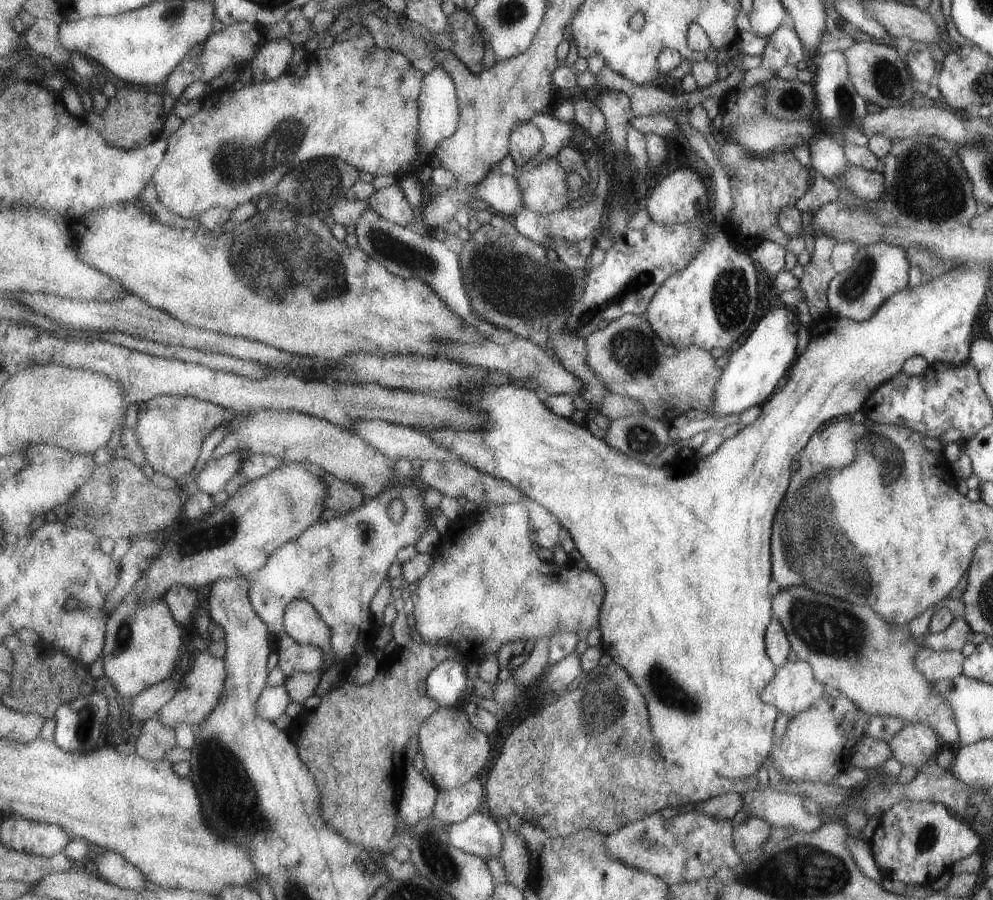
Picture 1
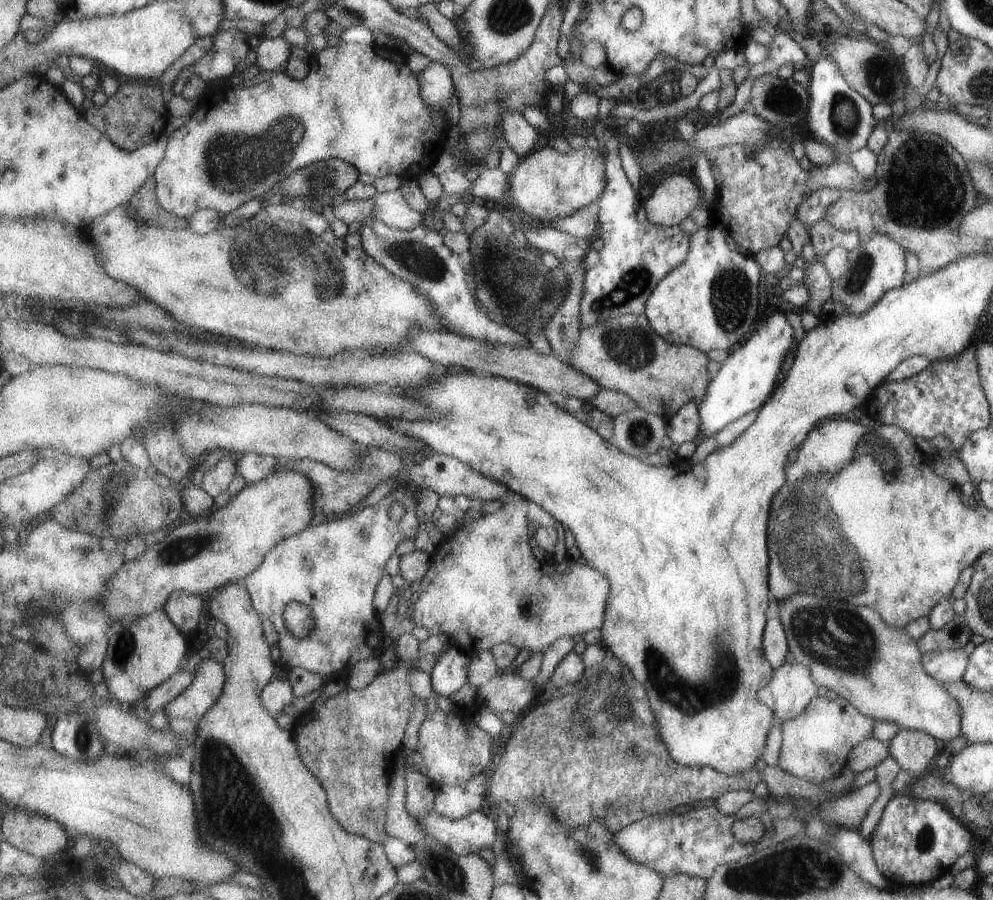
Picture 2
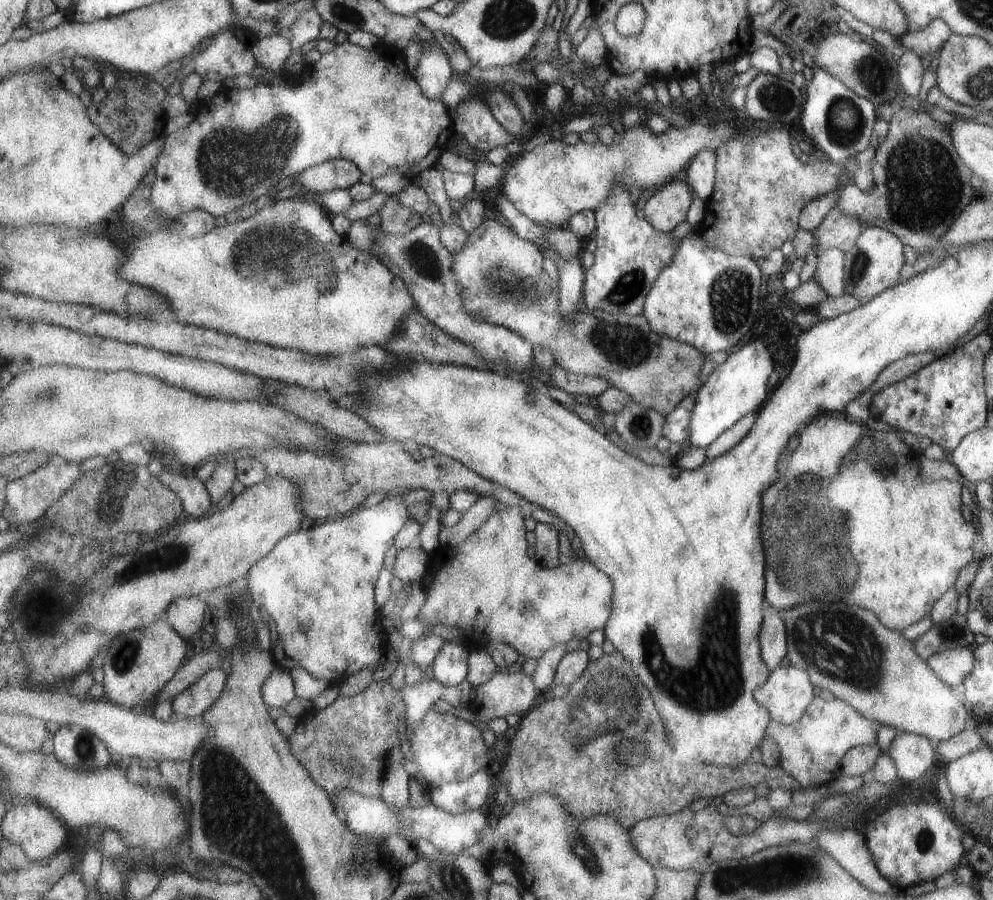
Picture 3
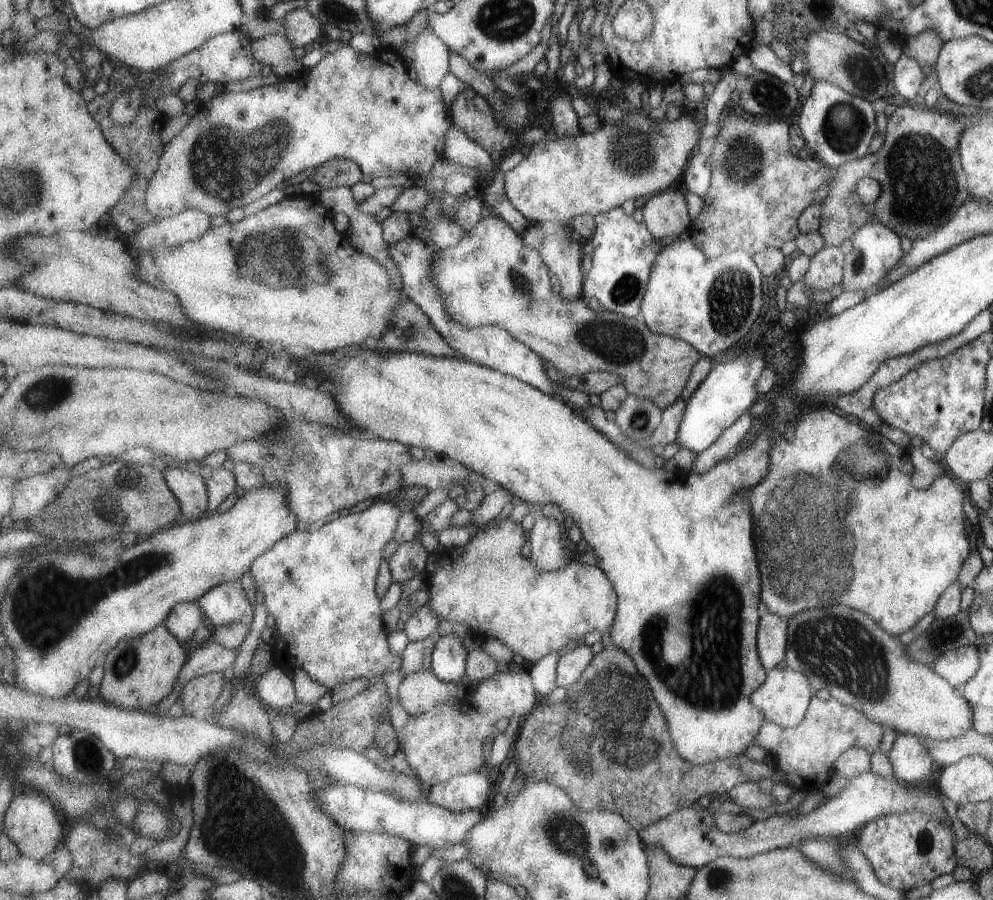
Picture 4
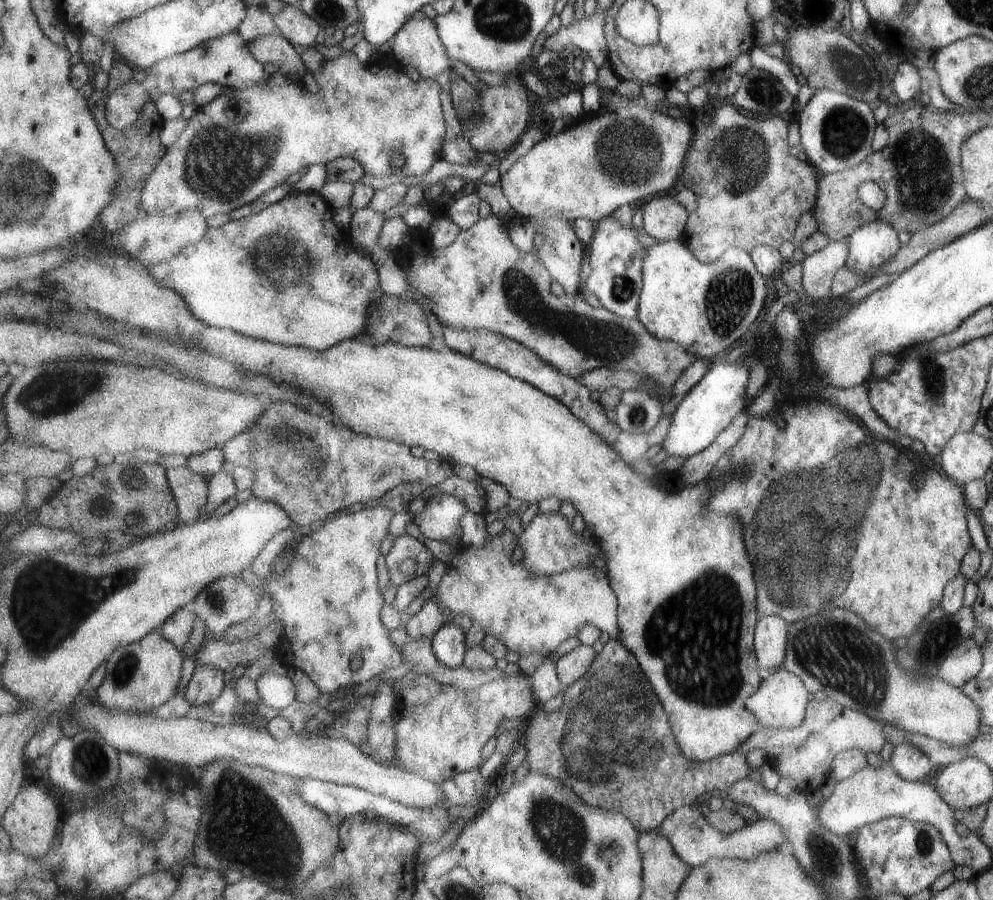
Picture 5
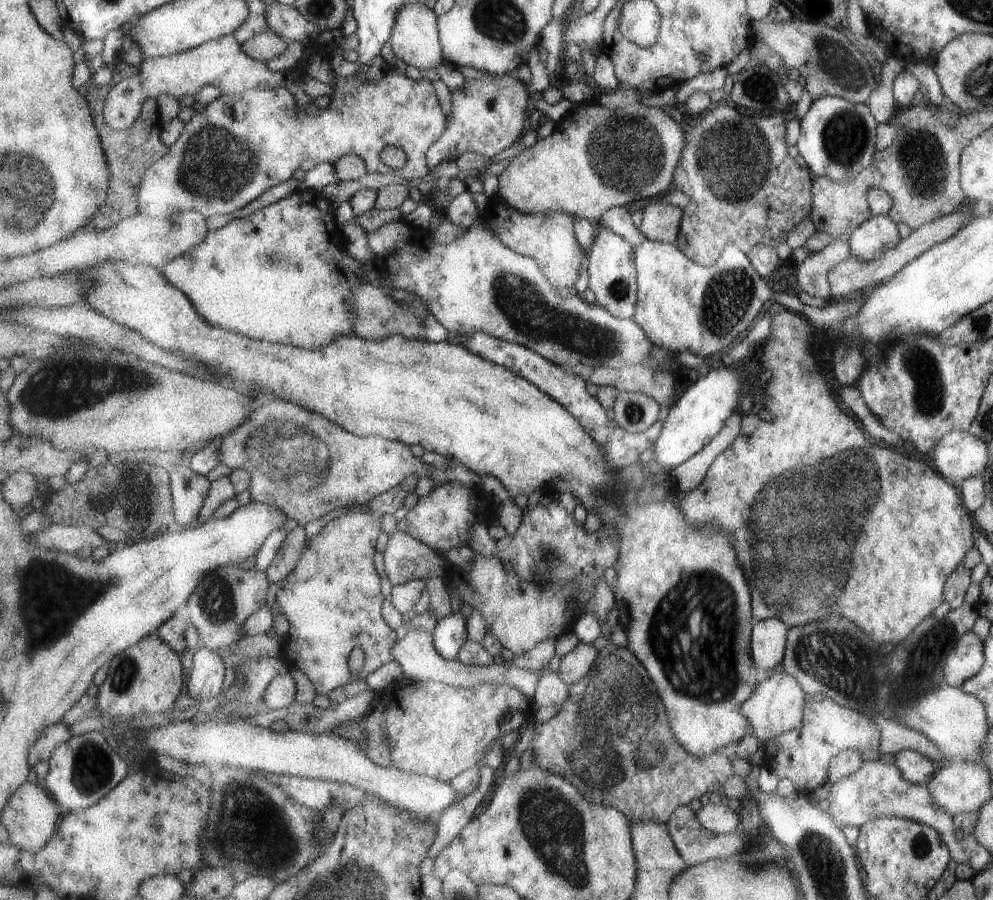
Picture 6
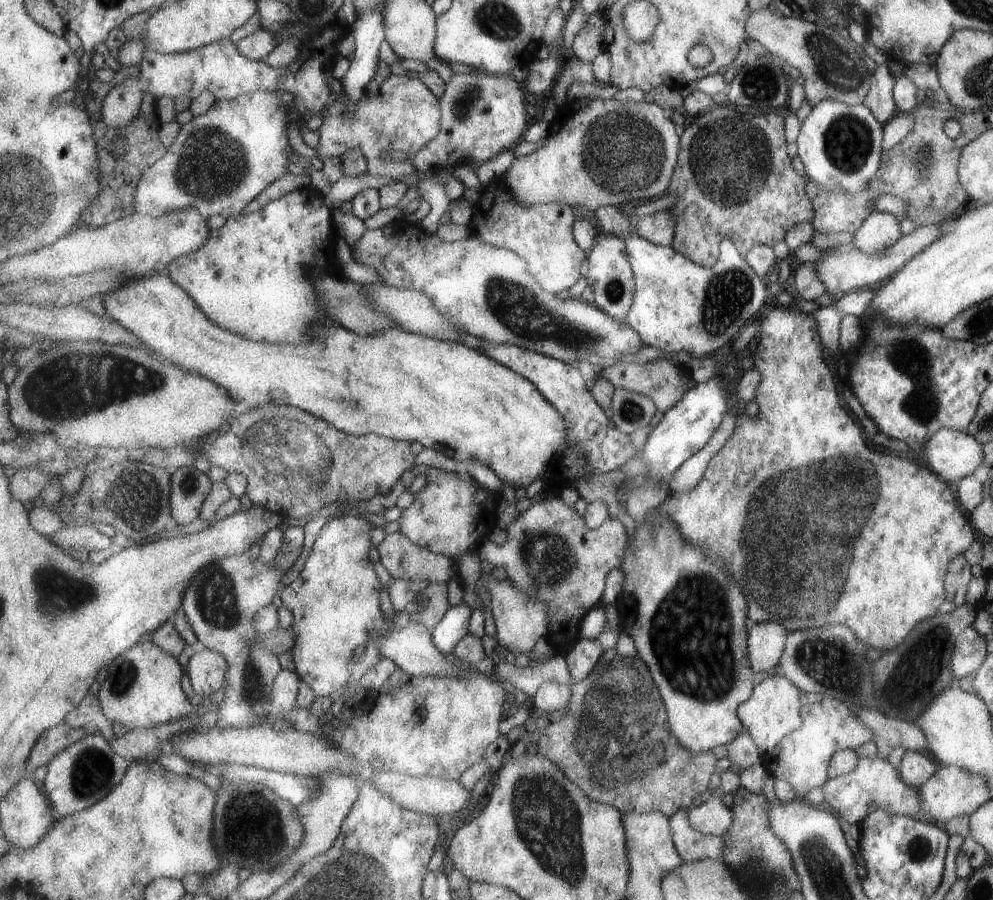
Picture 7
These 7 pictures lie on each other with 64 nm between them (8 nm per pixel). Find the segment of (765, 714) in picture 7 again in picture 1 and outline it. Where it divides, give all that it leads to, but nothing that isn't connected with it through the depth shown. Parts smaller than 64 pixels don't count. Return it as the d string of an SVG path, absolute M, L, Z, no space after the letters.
M795 660L787 662L775 672L775 678L761 692L761 700L769 706L779 708L781 714L789 718L805 712L813 702L827 696L827 688L813 678L811 666L807 662Z

